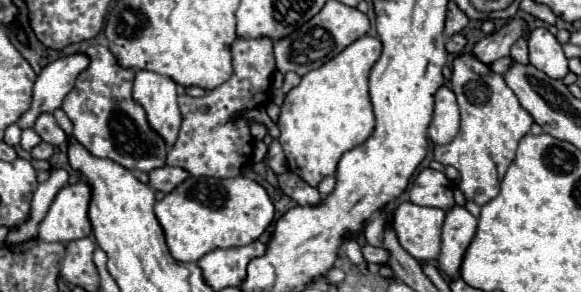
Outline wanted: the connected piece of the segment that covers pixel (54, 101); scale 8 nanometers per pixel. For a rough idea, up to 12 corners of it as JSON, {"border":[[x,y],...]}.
{"border":[[75,53],[43,67],[31,109],[19,119],[33,127],[41,113],[59,109],[89,57]]}

